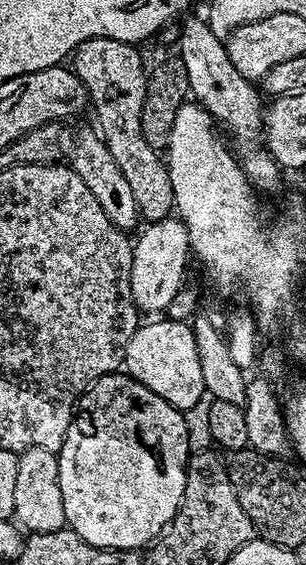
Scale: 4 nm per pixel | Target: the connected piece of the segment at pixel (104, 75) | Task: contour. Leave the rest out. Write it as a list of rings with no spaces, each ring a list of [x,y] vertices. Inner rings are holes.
[[[92,38],[86,40],[73,53],[72,71],[84,82],[89,107],[94,108],[98,119],[97,131],[102,140],[112,150],[120,174],[132,189],[136,198],[138,215],[143,221],[153,222],[169,217],[175,211],[172,178],[165,159],[159,149],[148,146],[144,138],[144,126],[140,126],[140,116],[144,114],[144,94],[146,93],[147,69],[142,69],[142,56],[139,49],[128,42],[116,38]]]

